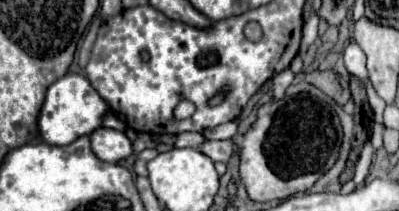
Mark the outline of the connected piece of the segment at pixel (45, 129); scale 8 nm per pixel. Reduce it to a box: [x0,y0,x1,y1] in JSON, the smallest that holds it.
[38,72,108,146]

